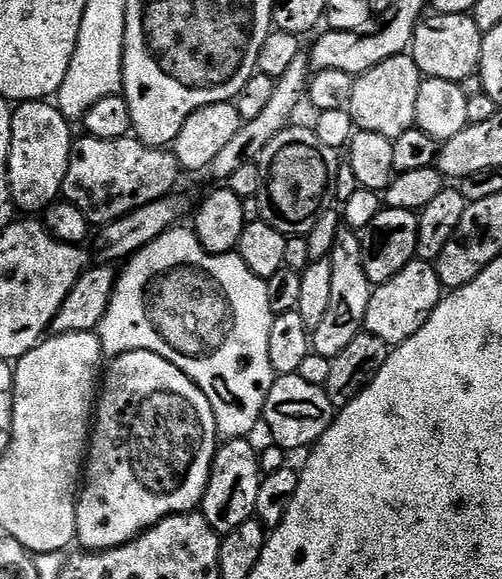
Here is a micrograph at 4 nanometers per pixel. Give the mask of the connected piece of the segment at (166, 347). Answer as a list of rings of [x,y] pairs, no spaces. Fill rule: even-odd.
[[[175,226],[170,231],[160,234],[160,238],[148,242],[148,246],[144,246],[136,255],[131,256],[121,265],[122,272],[120,268],[114,281],[114,292],[108,302],[108,310],[102,321],[99,322],[96,331],[99,338],[102,339],[102,350],[107,357],[123,356],[126,352],[136,350],[148,350],[152,354],[160,354],[160,358],[172,362],[172,366],[179,368],[208,398],[216,418],[219,437],[246,438],[263,419],[268,394],[276,379],[276,373],[272,370],[272,362],[268,362],[268,334],[272,334],[272,322],[275,318],[272,306],[268,306],[268,286],[266,281],[261,280],[256,274],[252,274],[252,270],[248,270],[248,266],[239,258],[237,251],[210,252],[198,241],[197,232],[189,227],[186,227],[187,229],[182,227]]]

